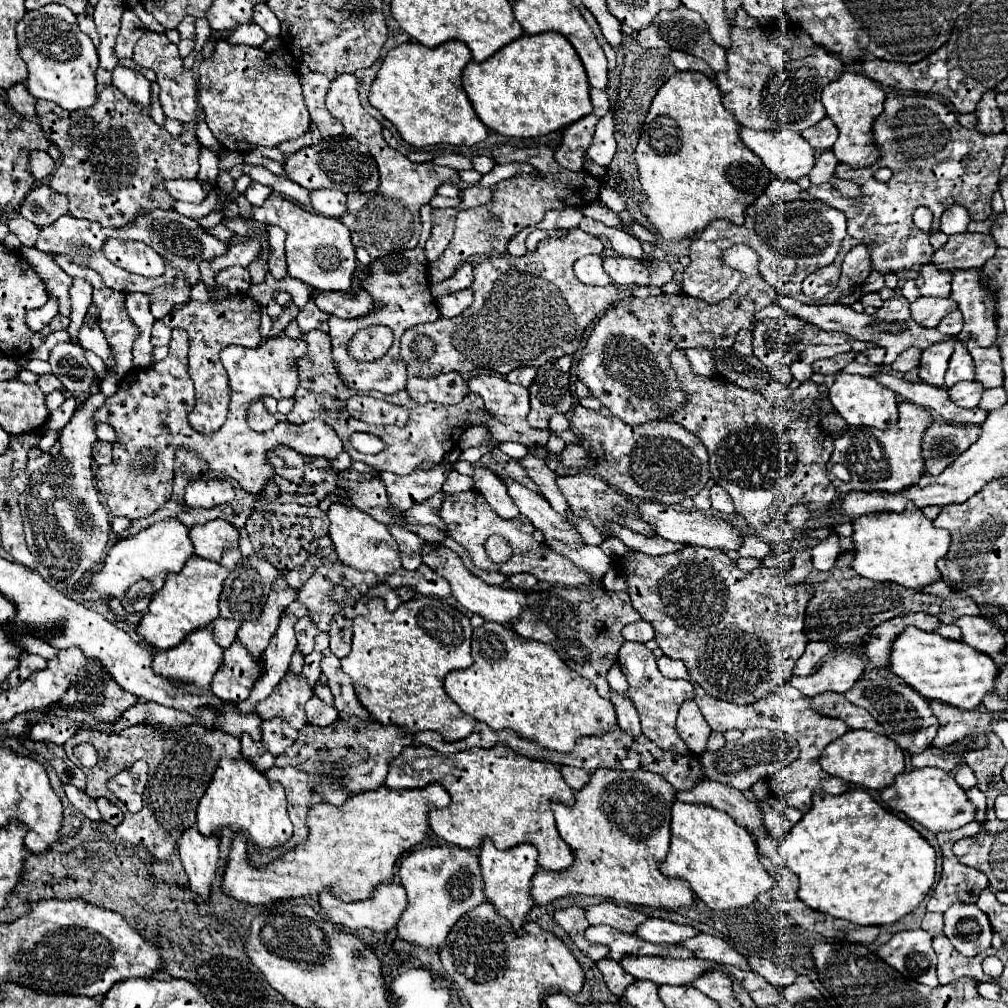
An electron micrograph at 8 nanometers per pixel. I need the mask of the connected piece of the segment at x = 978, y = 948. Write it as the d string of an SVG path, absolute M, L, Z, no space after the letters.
M951 906L945 912L945 936L963 956L977 956L991 946L989 918L977 906Z

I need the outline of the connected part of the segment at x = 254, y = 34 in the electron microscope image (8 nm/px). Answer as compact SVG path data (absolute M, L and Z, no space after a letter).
M245 24L243 26L245 32L233 32L231 36L227 36L229 44L247 44L247 46L261 46L269 36L265 32L257 32L259 26L257 24Z

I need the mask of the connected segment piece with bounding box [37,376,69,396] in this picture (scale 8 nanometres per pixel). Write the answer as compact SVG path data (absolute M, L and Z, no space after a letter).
M39 376L39 388L41 388L41 392L43 394L51 394L51 392L55 392L55 390L59 390L59 392L63 392L65 396L69 396L67 394L67 390L63 388L63 384L55 378L55 376Z

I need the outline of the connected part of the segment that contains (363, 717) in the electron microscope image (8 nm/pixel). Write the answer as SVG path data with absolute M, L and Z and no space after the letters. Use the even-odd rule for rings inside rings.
M333 654L325 656L321 660L321 670L329 680L329 688L331 688L331 694L335 698L335 708L341 714L331 726L319 728L319 726L307 724L303 730L299 730L299 736L297 736L295 744L289 746L289 750L285 750L283 754L277 756L277 760L275 760L277 766L293 766L297 770L303 770L303 772L309 772L309 774L315 774L315 776L335 778L337 784L343 790L349 790L349 792L357 794L357 792L365 792L365 790L373 790L373 788L383 786L383 780L387 776L387 764L393 758L397 758L405 746L425 744L425 746L429 746L429 748L433 748L437 752L451 754L451 752L461 752L461 750L469 750L469 748L475 748L475 746L491 748L501 740L501 732L491 730L483 722L477 722L473 734L469 734L467 738L463 738L459 742L445 742L441 738L441 734L437 734L437 732L409 734L401 726L393 726L393 724L385 726L381 722L373 722L369 718L369 712L365 710L365 706L359 704L359 698L357 698L357 694L353 690L353 682L341 670L339 658L333 656ZM349 716L357 716L359 724L351 724Z

